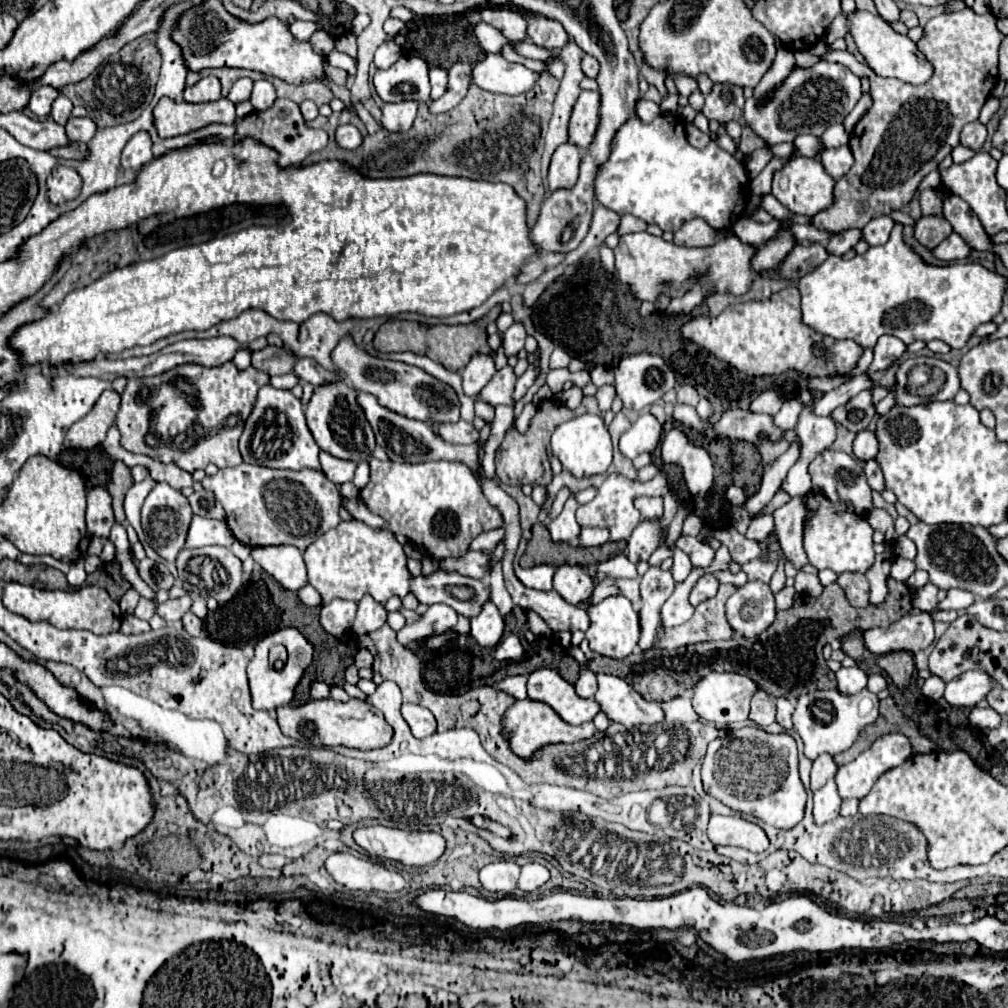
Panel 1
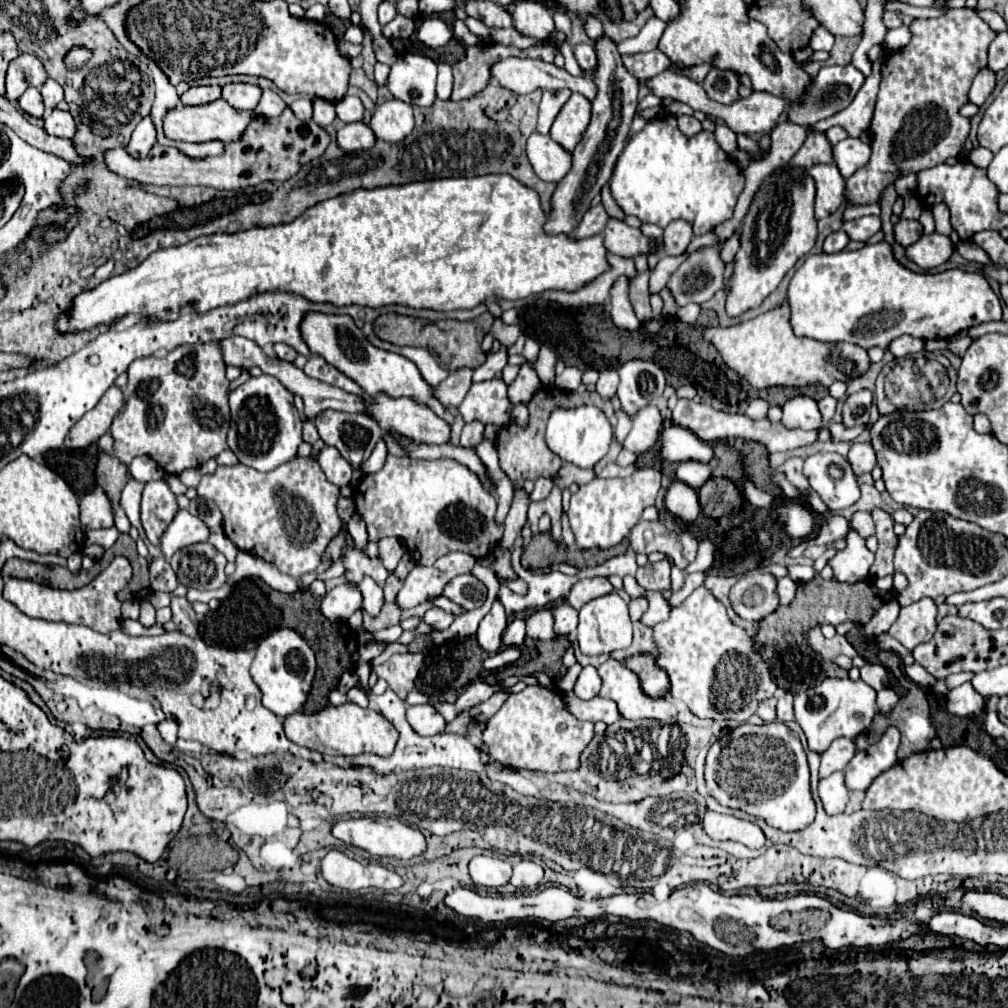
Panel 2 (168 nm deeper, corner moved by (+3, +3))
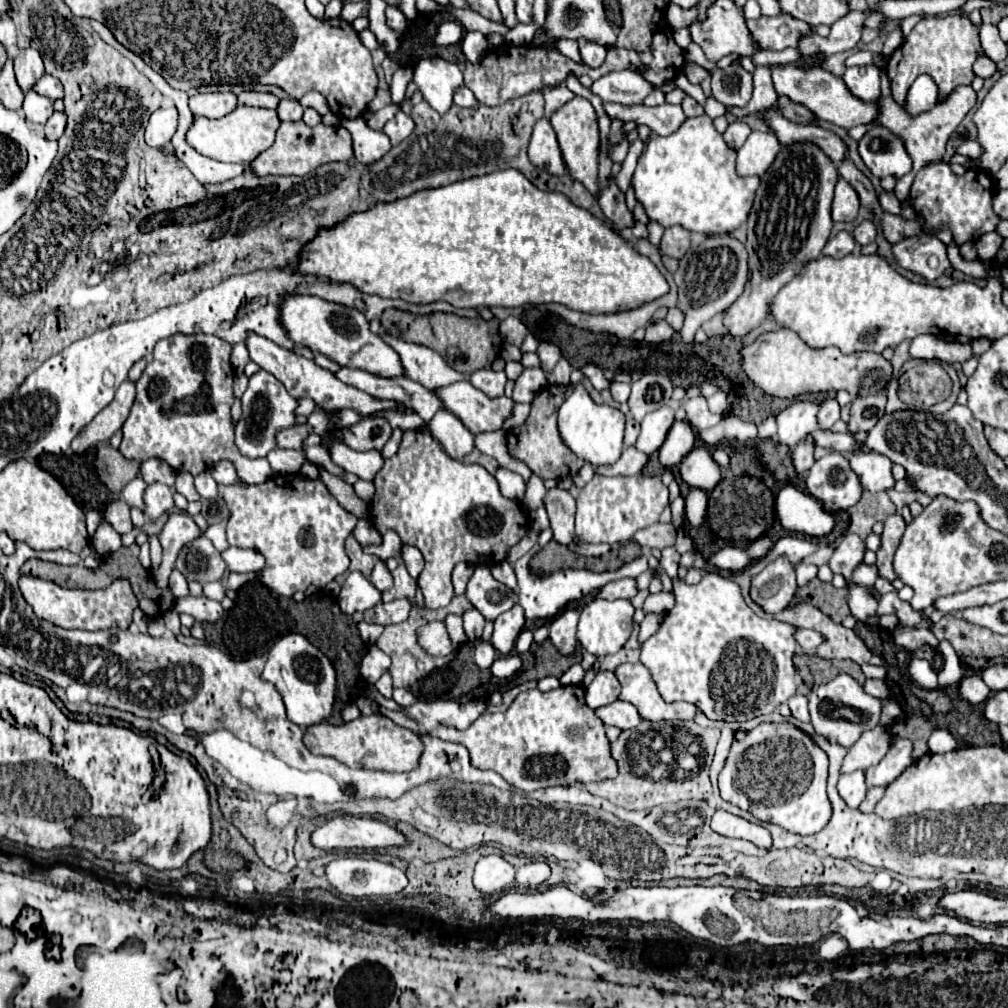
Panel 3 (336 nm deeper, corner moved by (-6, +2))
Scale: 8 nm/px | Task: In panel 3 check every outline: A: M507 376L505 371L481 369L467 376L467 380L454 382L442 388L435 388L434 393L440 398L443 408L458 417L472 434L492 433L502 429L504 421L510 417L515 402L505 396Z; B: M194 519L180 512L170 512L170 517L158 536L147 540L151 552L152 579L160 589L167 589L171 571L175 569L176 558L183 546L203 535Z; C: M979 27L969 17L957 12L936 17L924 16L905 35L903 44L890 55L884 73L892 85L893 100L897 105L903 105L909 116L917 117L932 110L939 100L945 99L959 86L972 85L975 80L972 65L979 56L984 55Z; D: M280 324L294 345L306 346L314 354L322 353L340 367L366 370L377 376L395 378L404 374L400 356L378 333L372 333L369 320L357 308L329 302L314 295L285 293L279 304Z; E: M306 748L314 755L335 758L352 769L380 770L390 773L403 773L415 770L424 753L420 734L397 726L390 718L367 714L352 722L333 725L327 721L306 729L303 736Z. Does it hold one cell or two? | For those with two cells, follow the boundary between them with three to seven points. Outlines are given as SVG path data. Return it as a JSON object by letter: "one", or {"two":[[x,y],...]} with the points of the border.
{"A":{"two":[[467,380],[492,398],[504,395]]},"B":{"two":[[157,536],[161,548],[161,559],[159,564],[153,569]]},"C":{"two":[[939,99],[939,90],[933,79],[926,73],[922,73],[907,88],[903,104]]},"D":"one","E":"one"}

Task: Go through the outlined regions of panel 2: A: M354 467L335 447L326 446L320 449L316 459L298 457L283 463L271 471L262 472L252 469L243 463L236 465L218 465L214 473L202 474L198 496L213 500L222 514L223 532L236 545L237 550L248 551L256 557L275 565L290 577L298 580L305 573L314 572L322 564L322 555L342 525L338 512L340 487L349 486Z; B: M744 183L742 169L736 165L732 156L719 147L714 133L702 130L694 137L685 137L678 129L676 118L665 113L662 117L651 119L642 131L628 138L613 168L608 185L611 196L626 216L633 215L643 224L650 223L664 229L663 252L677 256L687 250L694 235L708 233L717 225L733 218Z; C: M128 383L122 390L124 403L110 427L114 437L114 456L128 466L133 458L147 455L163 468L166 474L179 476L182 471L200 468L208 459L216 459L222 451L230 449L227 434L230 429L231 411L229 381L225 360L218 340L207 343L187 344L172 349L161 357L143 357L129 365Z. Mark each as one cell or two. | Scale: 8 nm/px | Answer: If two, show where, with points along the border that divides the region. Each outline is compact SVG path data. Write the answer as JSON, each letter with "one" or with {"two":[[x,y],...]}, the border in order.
{"A":{"two":[[316,459],[326,478],[339,487]]},"B":{"two":[[664,230],[673,220],[682,218],[690,224],[694,234]]},"C":"one"}

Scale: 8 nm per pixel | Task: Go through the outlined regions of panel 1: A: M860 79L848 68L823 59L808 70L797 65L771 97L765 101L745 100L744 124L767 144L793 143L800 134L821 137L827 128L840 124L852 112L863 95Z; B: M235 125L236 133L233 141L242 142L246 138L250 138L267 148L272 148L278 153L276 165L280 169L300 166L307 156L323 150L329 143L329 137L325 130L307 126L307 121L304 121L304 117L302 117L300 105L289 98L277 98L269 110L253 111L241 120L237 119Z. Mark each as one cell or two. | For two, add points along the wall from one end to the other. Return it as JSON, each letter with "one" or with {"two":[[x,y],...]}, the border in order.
{"A":"one","B":"one"}

